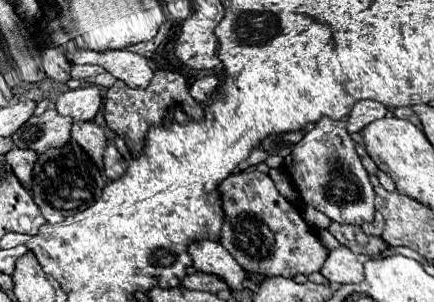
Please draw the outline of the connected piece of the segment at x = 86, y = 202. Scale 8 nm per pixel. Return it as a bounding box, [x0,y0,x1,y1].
[31,143,105,223]

